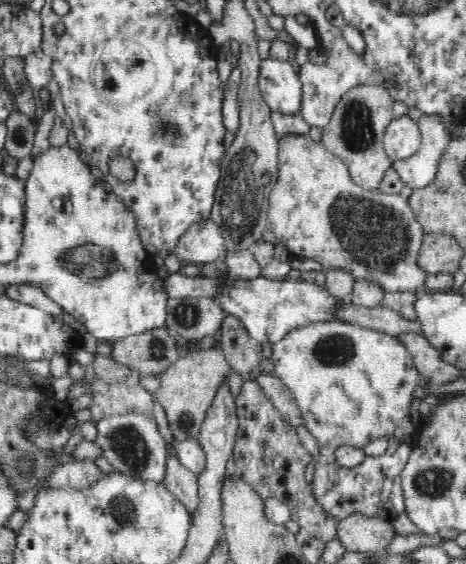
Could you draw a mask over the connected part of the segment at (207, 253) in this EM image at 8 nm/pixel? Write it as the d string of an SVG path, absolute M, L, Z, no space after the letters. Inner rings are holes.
M210 218L188 228L177 240L174 252L183 263L211 266L218 257L225 256L224 237Z

